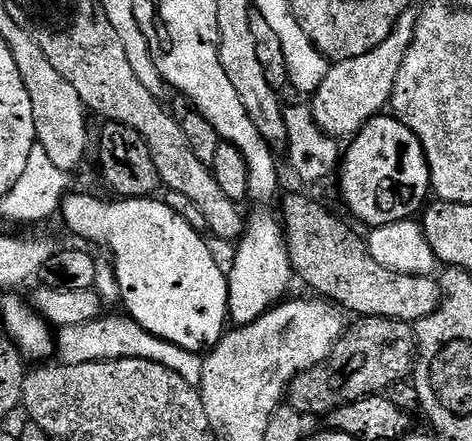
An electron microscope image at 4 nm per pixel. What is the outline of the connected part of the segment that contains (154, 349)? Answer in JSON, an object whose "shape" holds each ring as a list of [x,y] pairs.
{"shape":[[[127,314],[103,316],[83,325],[69,325],[58,329],[55,336],[55,356],[60,365],[106,362],[107,360],[151,360],[170,368],[192,387],[199,388],[203,376],[204,357],[200,353],[185,350],[145,330]]]}

